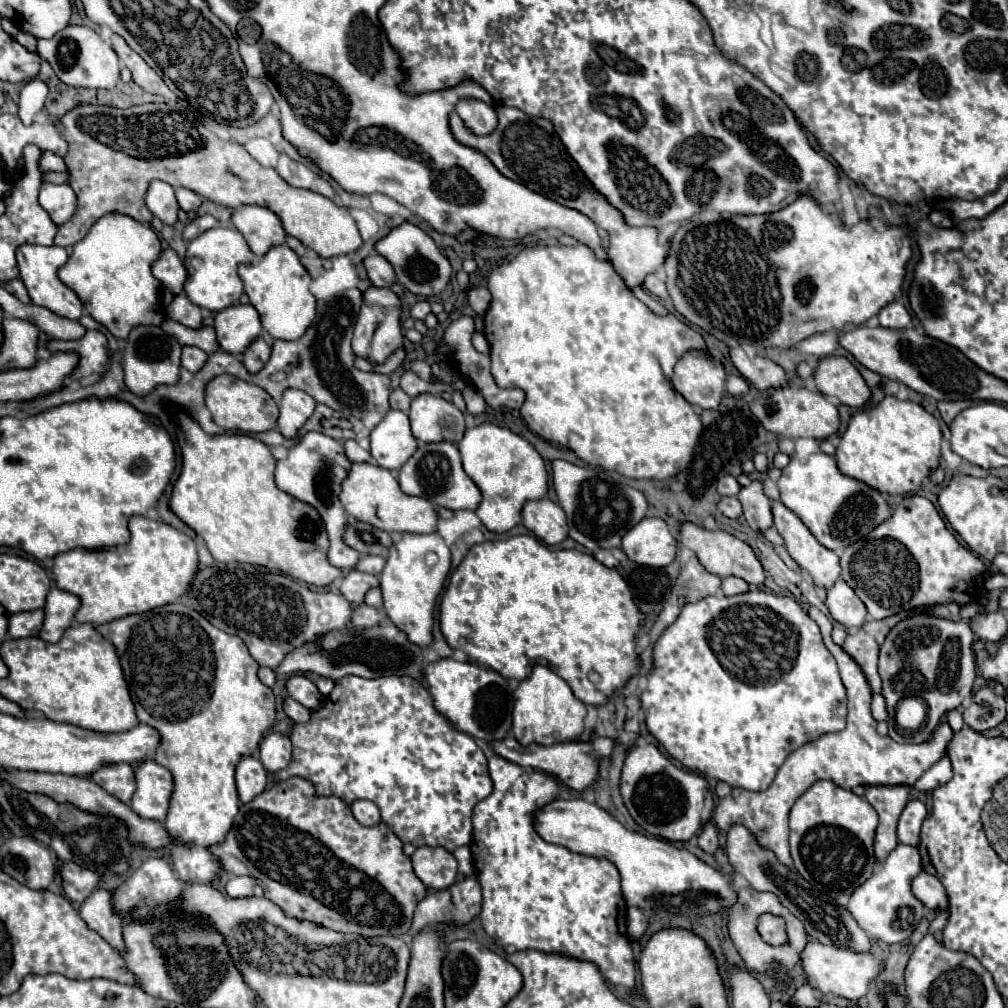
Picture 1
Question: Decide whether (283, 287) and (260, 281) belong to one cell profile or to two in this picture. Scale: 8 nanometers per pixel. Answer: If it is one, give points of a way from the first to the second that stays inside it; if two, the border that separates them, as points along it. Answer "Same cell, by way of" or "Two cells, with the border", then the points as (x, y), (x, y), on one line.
Same cell, by way of (267, 280)

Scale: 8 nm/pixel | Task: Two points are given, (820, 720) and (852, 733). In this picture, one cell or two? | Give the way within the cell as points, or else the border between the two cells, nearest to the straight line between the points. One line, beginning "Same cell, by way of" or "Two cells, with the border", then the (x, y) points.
Two cells, with the border (772, 784), (777, 772), (790, 753), (799, 749), (802, 745), (806, 745), (806, 743), (817, 741), (822, 735), (842, 731), (846, 725)

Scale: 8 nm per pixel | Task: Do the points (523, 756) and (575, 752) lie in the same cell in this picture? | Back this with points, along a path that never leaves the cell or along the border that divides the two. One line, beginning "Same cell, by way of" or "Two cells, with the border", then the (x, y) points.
Same cell, by way of (549, 752)

